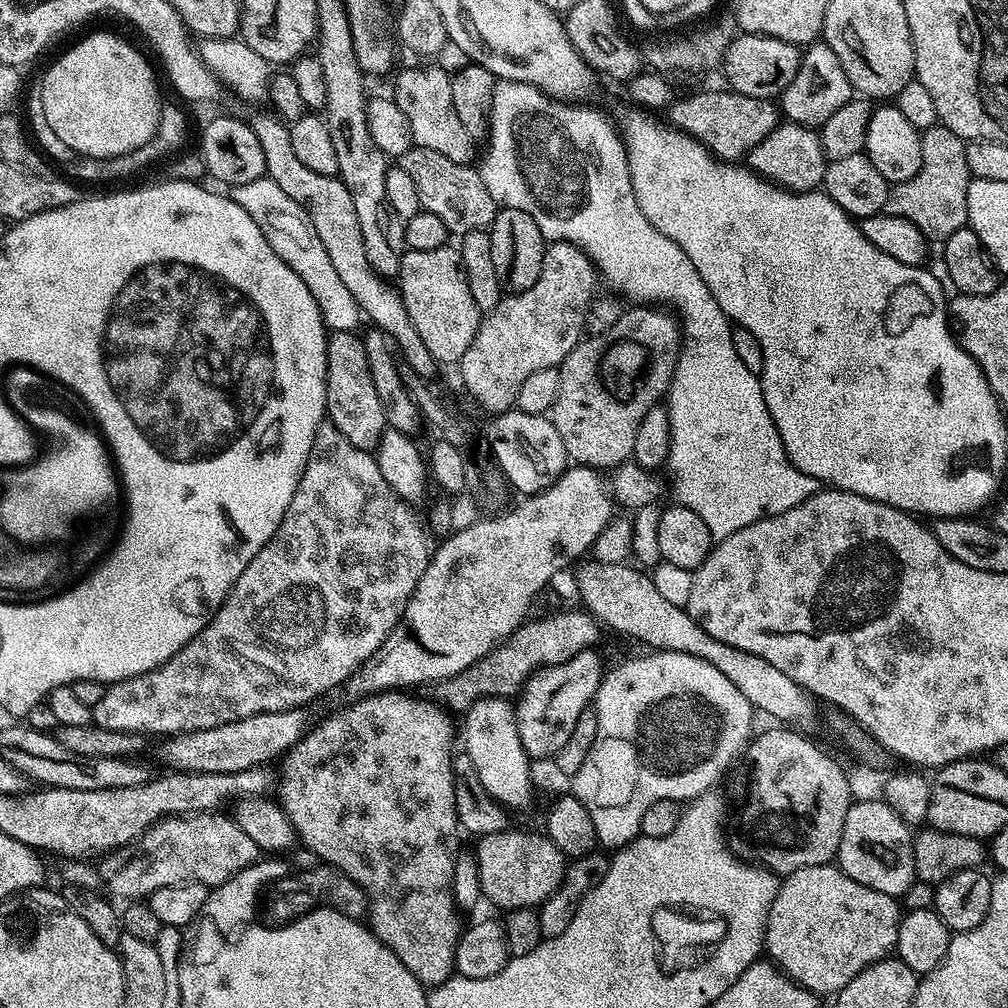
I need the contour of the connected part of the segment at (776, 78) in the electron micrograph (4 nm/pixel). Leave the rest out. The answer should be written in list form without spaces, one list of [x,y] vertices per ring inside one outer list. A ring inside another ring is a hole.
[[[753,32],[737,34],[729,44],[722,63],[722,71],[728,79],[727,87],[738,94],[746,94],[750,98],[772,100],[779,98],[794,82],[794,74],[798,74],[798,66],[802,52],[790,42],[782,42],[778,38],[759,36]]]

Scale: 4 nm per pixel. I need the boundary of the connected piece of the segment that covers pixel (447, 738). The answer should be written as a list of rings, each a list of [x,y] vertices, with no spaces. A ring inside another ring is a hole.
[[[393,690],[391,692],[376,692],[372,696],[361,696],[353,699],[341,712],[328,716],[320,725],[309,727],[302,739],[297,742],[290,751],[285,752],[282,757],[280,768],[280,796],[278,803],[284,809],[286,818],[294,826],[299,843],[305,844],[316,856],[321,856],[325,865],[340,868],[358,886],[364,888],[364,894],[368,898],[368,910],[366,923],[372,933],[386,945],[418,978],[425,986],[444,984],[454,975],[456,966],[456,947],[460,942],[462,923],[460,924],[461,909],[452,892],[452,883],[455,876],[455,862],[458,849],[461,847],[456,832],[461,831],[460,819],[456,813],[456,771],[452,768],[454,751],[452,752],[452,739],[457,739],[458,732],[452,729],[453,717],[435,699],[423,700],[420,696],[412,696],[408,690]]]

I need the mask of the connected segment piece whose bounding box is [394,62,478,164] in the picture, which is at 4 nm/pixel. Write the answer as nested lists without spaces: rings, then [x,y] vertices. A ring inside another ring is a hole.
[[[420,62],[417,68],[404,68],[396,76],[396,93],[394,99],[402,114],[410,118],[410,132],[415,147],[434,150],[450,158],[450,162],[472,164],[477,159],[478,141],[472,137],[470,130],[462,126],[458,114],[454,111],[454,97],[451,96],[452,76],[436,62]]]

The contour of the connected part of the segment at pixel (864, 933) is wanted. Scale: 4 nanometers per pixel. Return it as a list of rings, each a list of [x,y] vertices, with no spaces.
[[[806,866],[780,880],[780,891],[770,906],[764,947],[767,955],[804,988],[835,994],[866,966],[893,955],[901,915],[897,897],[854,882],[839,867]]]

